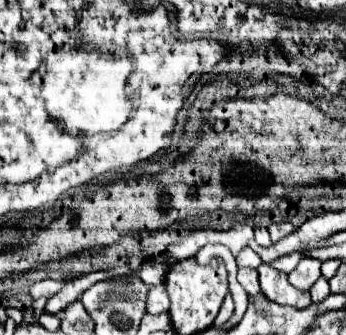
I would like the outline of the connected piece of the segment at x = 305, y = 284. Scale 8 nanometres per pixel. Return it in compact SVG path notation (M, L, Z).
M303 256L303 260L297 264L297 268L289 274L289 282L295 288L301 290L309 290L319 278L321 278L321 260L319 258L311 258L311 256Z

